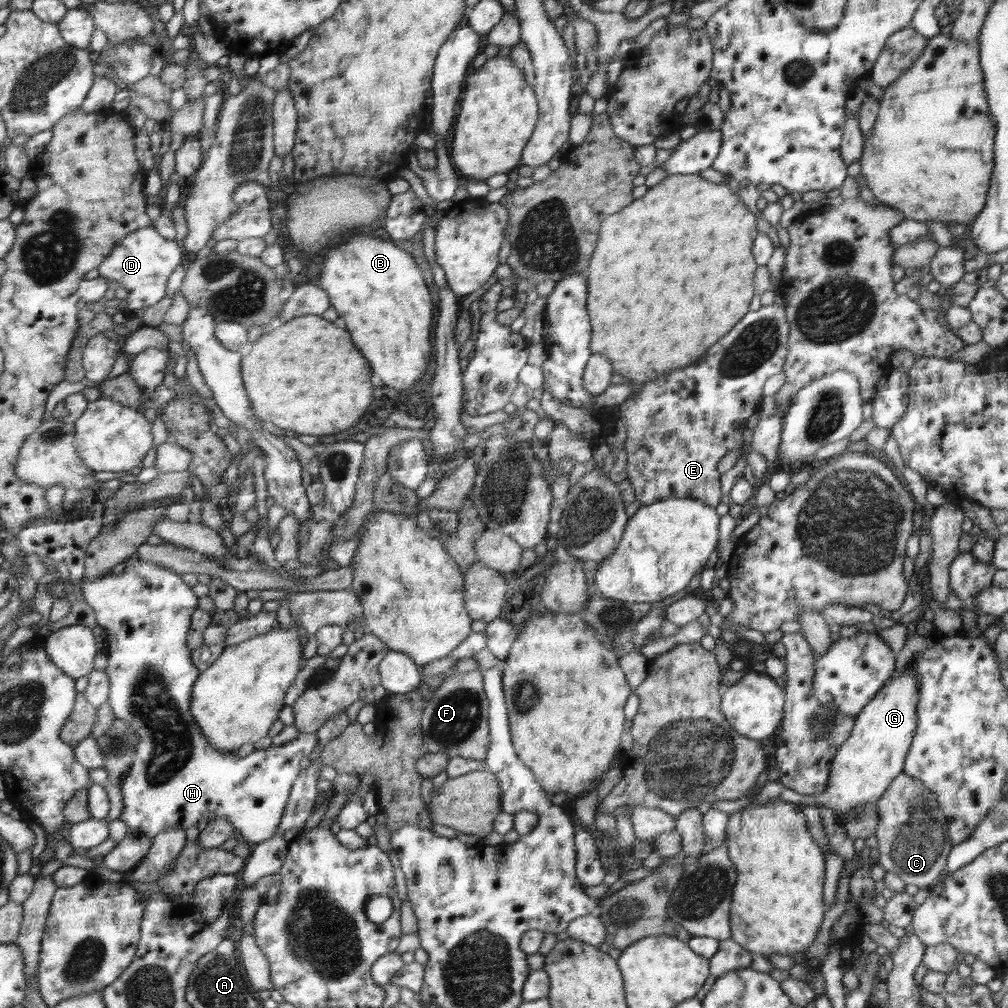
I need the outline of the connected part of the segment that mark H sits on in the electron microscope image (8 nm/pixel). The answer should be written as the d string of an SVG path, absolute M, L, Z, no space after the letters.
M137 560L131 566L127 567L127 571L120 576L108 574L100 577L98 580L86 579L82 582L82 590L85 594L87 602L94 608L97 613L99 624L108 630L109 643L109 667L106 672L111 678L111 697L109 704L113 707L115 716L123 718L129 722L132 730L140 737L137 753L133 769L130 771L128 778L122 784L122 792L124 796L124 809L122 811L121 820L128 825L128 834L142 837L157 837L159 834L166 832L172 828L181 826L184 830L190 830L193 826L200 826L201 822L207 818L214 821L221 816L227 816L234 824L234 828L241 832L244 840L248 841L265 841L273 837L277 833L277 826L281 822L281 818L285 814L286 805L289 802L289 794L292 792L294 780L297 780L298 772L300 772L300 758L306 758L314 752L314 748L318 746L317 733L300 733L293 740L285 744L276 746L270 745L267 748L254 749L250 754L240 757L236 752L219 749L211 745L209 738L205 735L202 727L198 724L197 718L193 713L193 692L197 686L198 679L201 676L200 670L196 668L194 660L192 660L192 648L189 646L189 636L192 633L192 614L194 614L200 606L198 594L194 592L194 588L190 584L186 584L182 579L182 574L170 567L166 567L160 563L152 561Z

